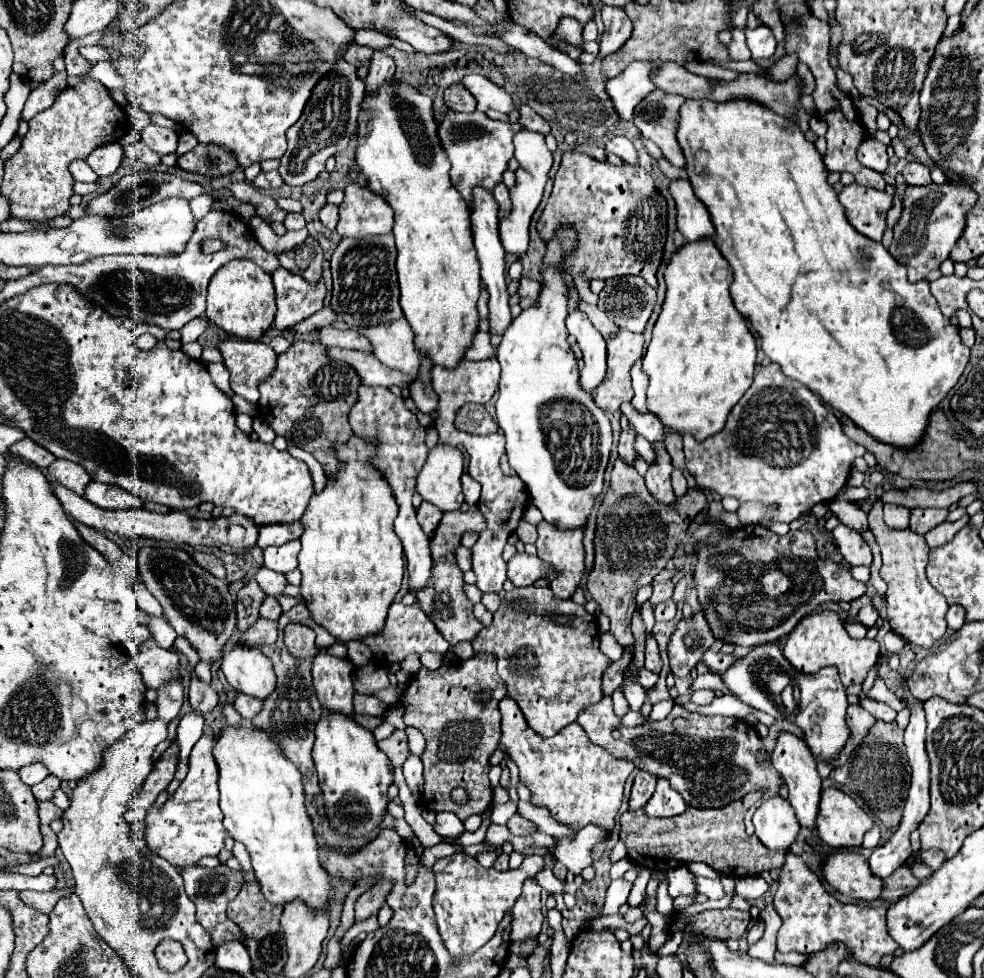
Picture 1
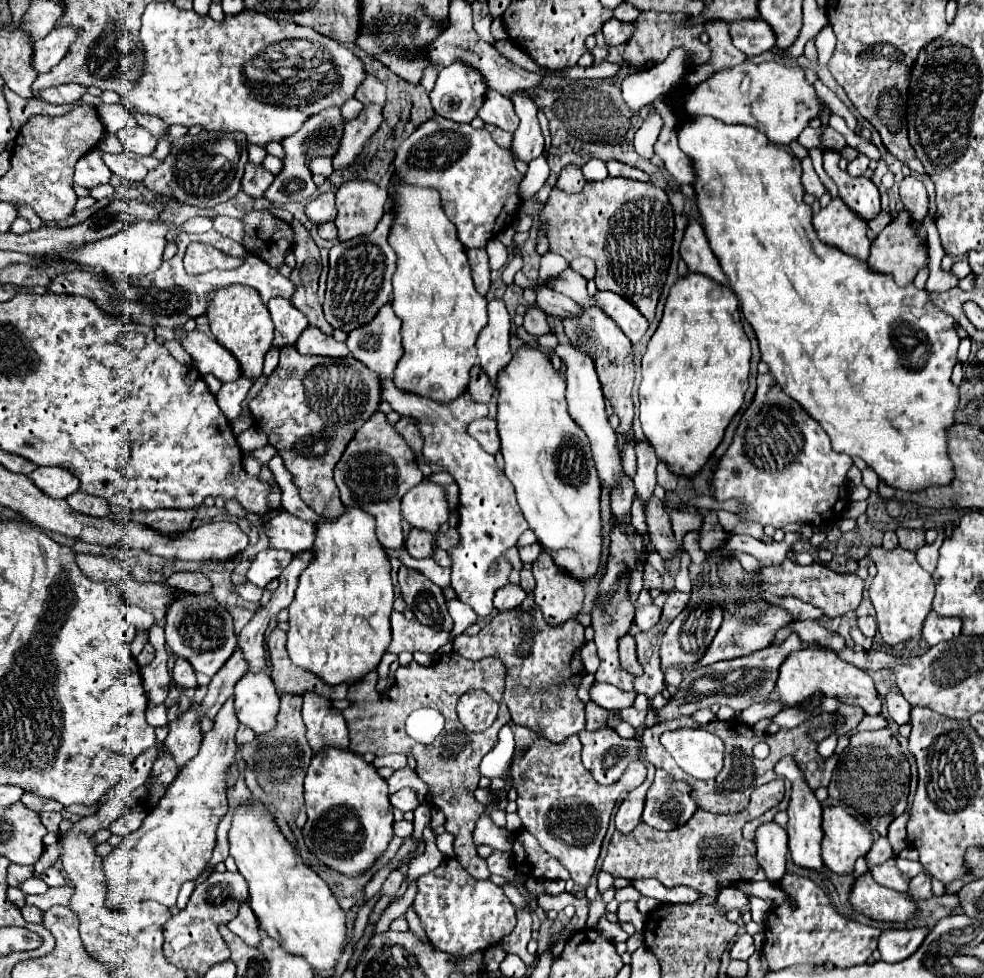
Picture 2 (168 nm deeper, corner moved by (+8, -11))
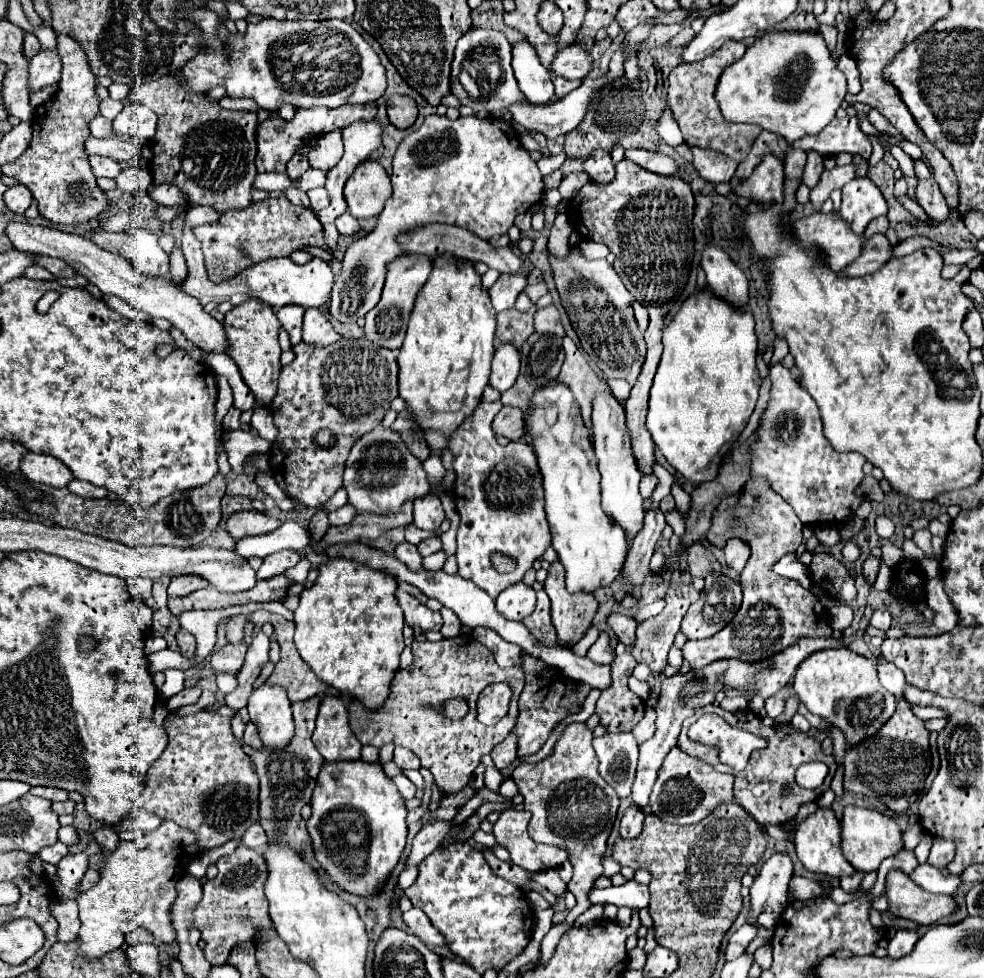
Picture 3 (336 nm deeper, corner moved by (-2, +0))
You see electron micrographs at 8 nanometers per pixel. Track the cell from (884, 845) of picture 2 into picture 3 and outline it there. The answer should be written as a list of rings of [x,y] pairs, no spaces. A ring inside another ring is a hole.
[[[916,822],[912,828],[908,828],[906,832],[904,832],[904,848],[908,848],[908,850],[914,850],[916,846],[918,846],[918,842],[920,842],[920,838],[924,836],[926,832],[920,828],[920,824]]]

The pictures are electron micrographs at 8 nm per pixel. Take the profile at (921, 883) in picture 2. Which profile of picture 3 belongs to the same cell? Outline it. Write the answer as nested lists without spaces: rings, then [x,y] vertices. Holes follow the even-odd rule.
[[[934,838],[932,848],[930,848],[930,858],[928,858],[928,862],[930,862],[932,866],[944,868],[944,866],[948,866],[948,864],[954,860],[954,854],[956,854],[956,846],[954,846],[950,840]]]

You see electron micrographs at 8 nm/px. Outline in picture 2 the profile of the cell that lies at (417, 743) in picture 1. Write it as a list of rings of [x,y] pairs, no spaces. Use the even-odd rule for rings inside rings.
[[[404,767],[404,769],[398,769],[398,771],[390,777],[390,781],[388,781],[389,794],[396,793],[398,789],[402,789],[402,787],[412,787],[412,789],[418,793],[420,803],[430,805],[428,787],[418,779],[418,775],[414,773],[414,769]]]

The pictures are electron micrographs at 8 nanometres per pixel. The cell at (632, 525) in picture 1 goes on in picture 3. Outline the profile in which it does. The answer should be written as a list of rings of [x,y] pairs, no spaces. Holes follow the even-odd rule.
[[[624,652],[622,656],[616,656],[614,664],[612,664],[612,684],[610,688],[602,690],[598,702],[596,702],[596,714],[600,716],[600,724],[606,726],[608,734],[616,734],[616,732],[632,732],[632,728],[644,718],[646,712],[646,704],[642,702],[642,698],[638,698],[630,688],[628,688],[628,676],[632,674],[636,666],[636,660],[630,656],[630,652]]]

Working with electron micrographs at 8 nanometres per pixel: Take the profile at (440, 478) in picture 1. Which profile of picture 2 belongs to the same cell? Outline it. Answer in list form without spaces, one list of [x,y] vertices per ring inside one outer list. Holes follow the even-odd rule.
[[[424,479],[422,483],[418,483],[416,487],[412,487],[404,497],[402,497],[402,515],[404,519],[418,529],[426,529],[430,533],[438,533],[440,525],[448,521],[450,517],[450,507],[448,507],[448,499],[446,499],[446,487],[440,483],[434,483],[430,479]]]

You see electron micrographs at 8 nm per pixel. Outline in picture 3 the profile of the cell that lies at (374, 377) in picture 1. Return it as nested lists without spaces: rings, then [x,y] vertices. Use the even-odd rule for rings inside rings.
[[[482,402],[472,416],[464,420],[464,424],[454,432],[450,442],[450,452],[456,456],[454,470],[456,470],[456,482],[454,482],[454,504],[456,512],[460,516],[458,526],[458,574],[466,580],[472,580],[476,586],[484,588],[492,598],[496,598],[504,588],[516,584],[522,580],[524,572],[532,568],[534,560],[538,560],[546,548],[552,544],[552,536],[548,530],[548,520],[544,516],[544,488],[542,488],[542,476],[540,466],[536,464],[536,454],[532,452],[532,444],[528,440],[522,440],[522,446],[500,446],[494,438],[494,430],[490,428],[490,414],[494,416],[500,412],[502,404],[498,402]],[[492,554],[502,554],[506,558],[512,558],[516,562],[516,568],[512,572],[500,574],[492,566]]]

